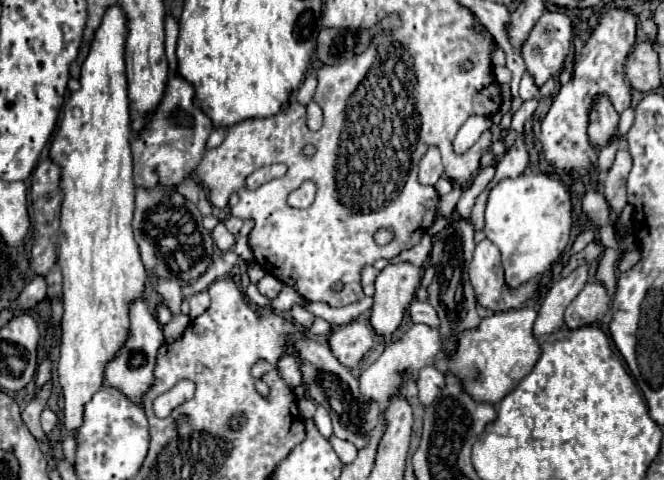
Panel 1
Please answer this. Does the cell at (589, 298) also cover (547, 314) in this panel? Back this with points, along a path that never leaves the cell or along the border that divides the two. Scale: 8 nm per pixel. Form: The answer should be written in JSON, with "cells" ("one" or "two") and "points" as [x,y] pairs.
{"cells":"two","points":[[564,327],[564,313],[568,305],[576,299],[584,285],[591,280]]}

